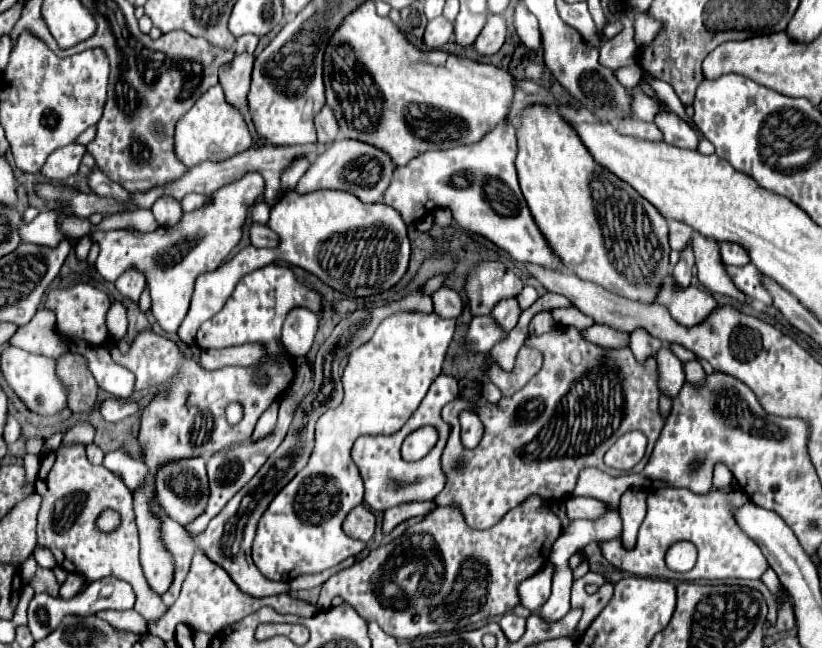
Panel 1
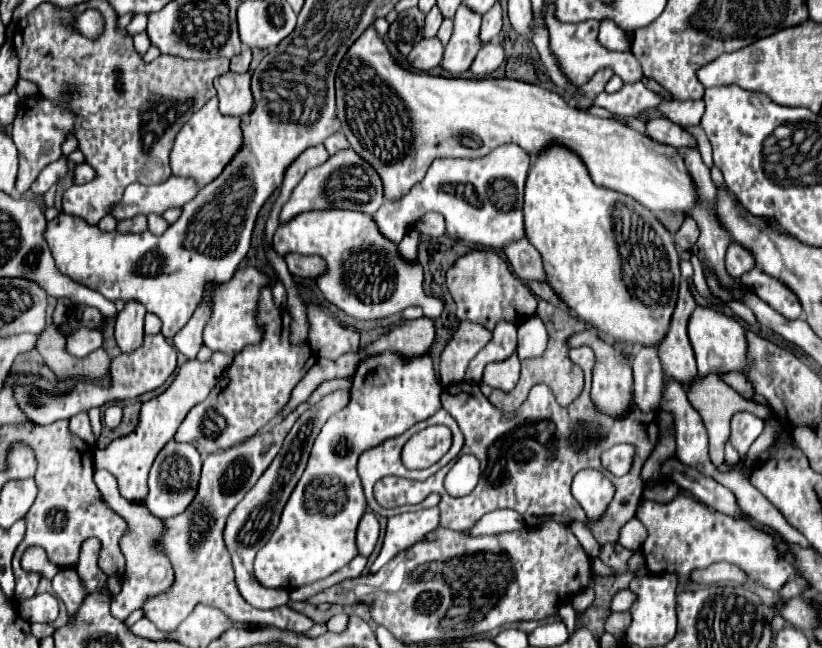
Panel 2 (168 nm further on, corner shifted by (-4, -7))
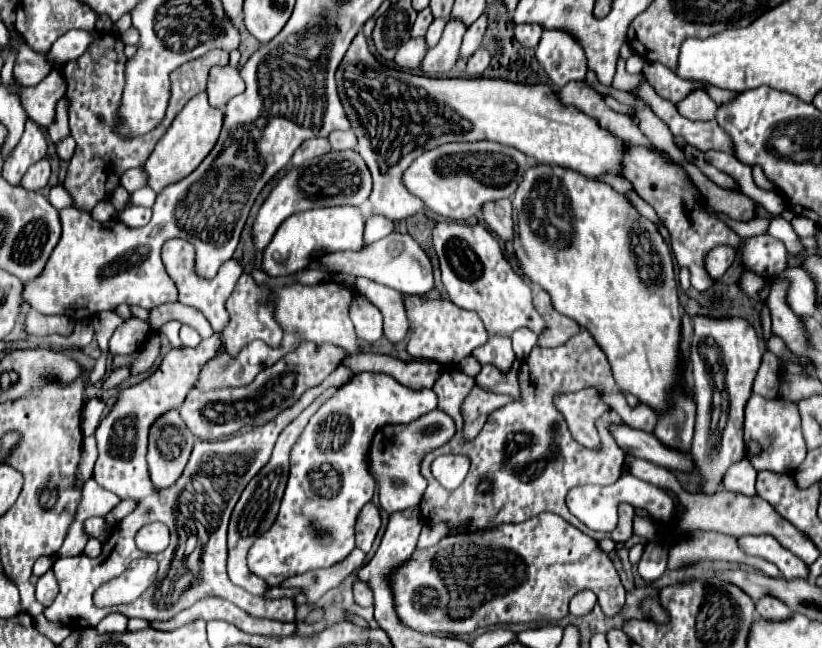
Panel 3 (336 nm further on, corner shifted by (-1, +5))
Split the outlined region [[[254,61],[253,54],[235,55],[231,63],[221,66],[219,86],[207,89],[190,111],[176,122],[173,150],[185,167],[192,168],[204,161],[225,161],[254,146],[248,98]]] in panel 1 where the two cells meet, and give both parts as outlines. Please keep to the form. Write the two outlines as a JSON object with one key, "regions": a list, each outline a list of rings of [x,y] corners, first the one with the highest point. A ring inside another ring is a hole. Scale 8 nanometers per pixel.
{"regions":[[[[253,54],[235,55],[231,63],[221,66],[219,70],[219,86],[223,88],[226,102],[241,113],[244,122],[250,125],[249,92],[251,73],[255,57]]],[[[214,86],[207,89],[190,111],[176,122],[173,140],[175,157],[187,168],[195,167],[204,161],[225,161],[254,146],[250,129],[250,125],[241,118],[241,113],[226,102],[223,88]]]]}

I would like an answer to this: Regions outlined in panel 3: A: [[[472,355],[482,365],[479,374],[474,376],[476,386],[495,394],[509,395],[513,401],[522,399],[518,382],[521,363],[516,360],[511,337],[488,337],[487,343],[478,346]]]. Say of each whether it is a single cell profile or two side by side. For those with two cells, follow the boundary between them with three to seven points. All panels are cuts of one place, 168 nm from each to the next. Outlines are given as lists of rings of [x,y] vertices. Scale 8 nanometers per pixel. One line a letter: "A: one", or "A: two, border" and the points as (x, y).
A: two, border (515, 359), (510, 369), (504, 373), (494, 365), (482, 365)

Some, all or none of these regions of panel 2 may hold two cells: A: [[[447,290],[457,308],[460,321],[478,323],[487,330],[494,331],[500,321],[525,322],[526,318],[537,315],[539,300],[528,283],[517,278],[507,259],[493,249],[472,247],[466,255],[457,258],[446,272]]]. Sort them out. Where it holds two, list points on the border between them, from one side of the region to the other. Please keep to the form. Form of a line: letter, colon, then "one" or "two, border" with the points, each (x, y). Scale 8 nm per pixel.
A: one

